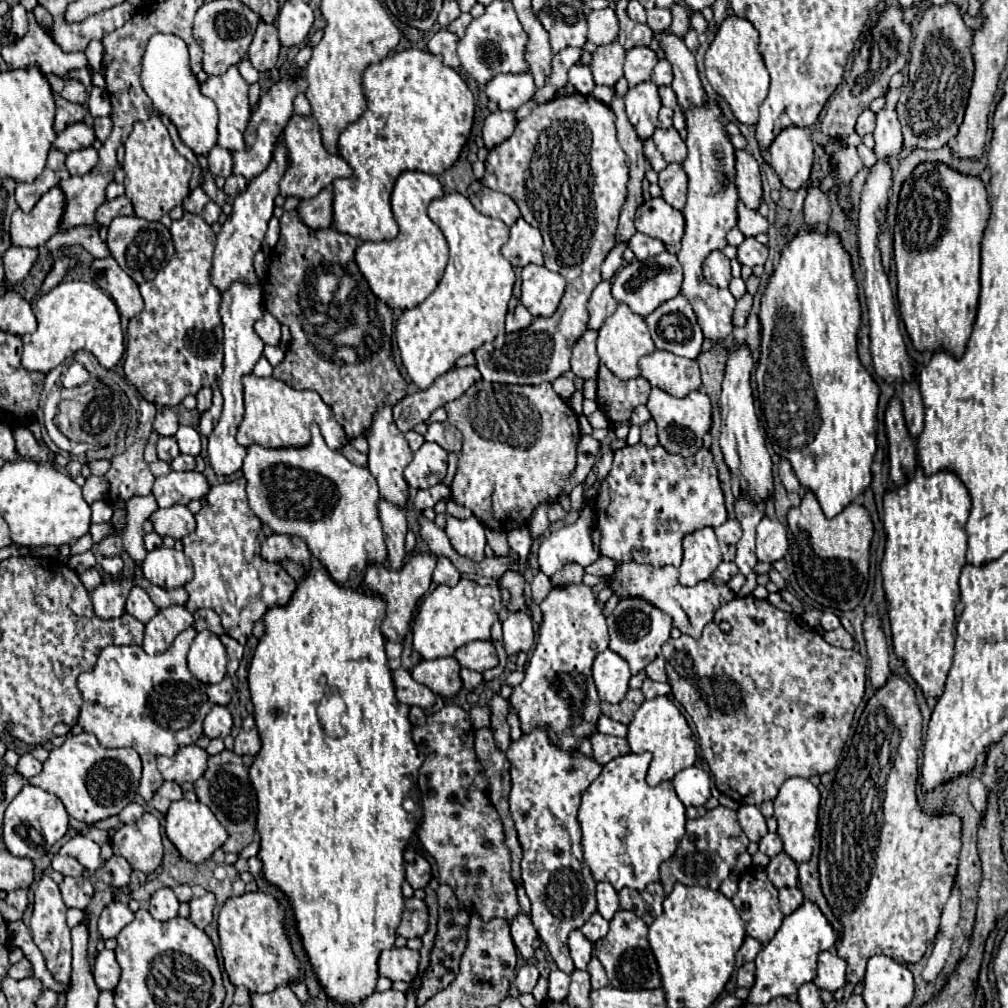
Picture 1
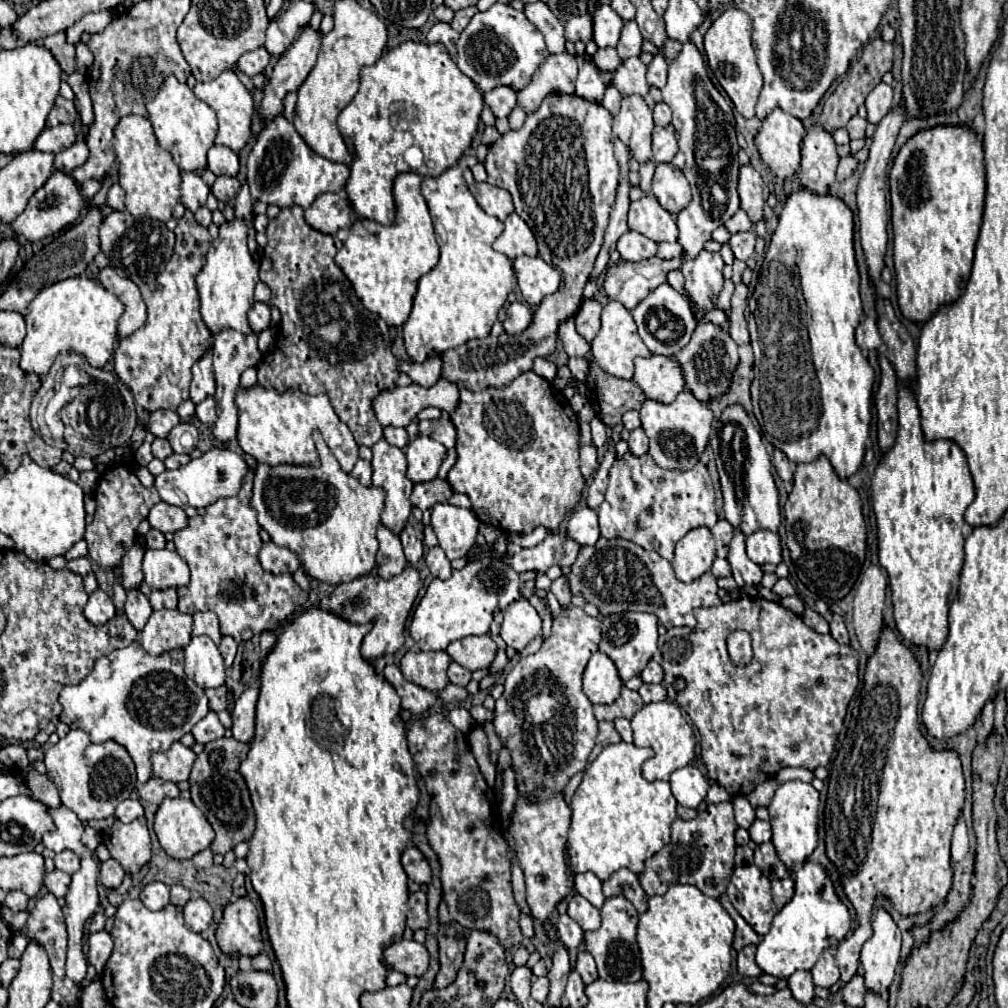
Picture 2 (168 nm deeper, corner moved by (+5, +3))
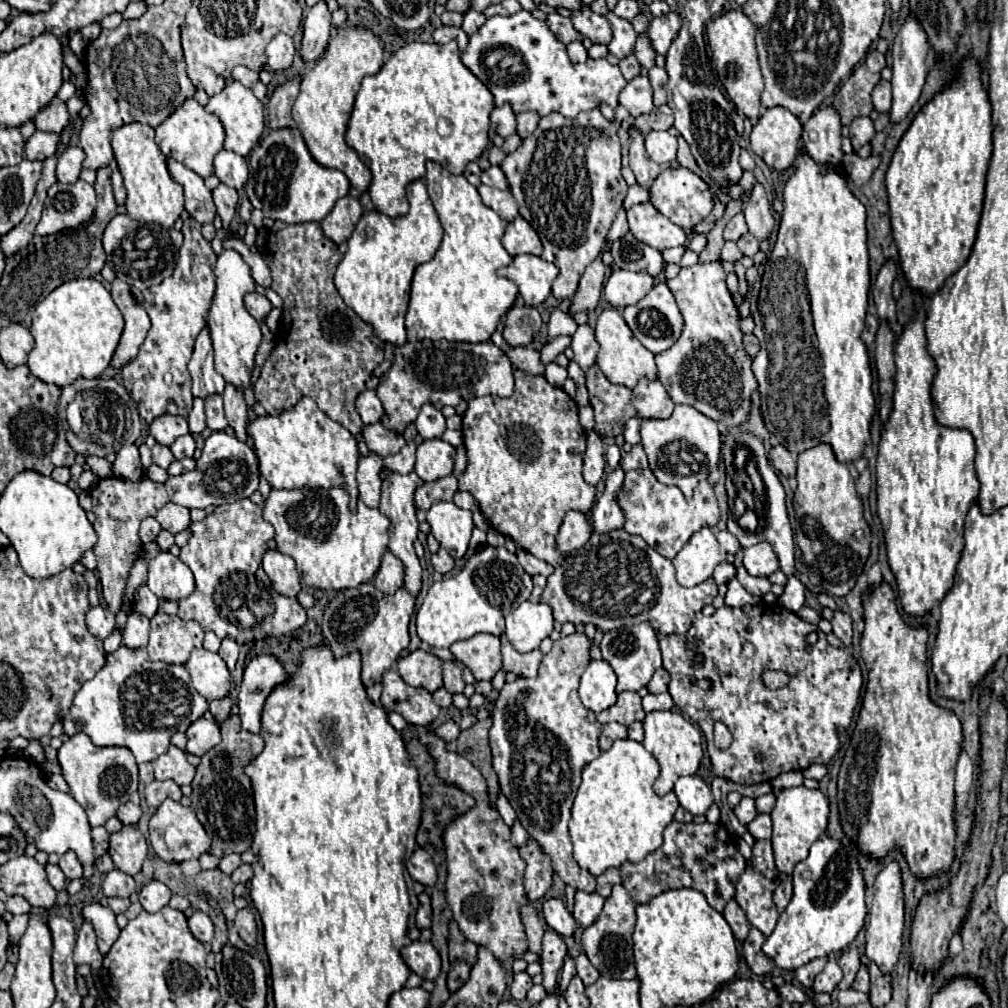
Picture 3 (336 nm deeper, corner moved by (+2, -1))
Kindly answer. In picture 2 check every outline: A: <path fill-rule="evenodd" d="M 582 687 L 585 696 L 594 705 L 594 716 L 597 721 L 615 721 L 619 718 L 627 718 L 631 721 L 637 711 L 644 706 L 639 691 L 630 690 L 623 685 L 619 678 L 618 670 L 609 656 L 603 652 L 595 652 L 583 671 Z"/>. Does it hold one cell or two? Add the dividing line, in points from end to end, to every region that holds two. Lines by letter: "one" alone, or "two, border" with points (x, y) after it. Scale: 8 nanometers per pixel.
A: two, border (623, 685), (619, 695), (611, 703), (594, 705)

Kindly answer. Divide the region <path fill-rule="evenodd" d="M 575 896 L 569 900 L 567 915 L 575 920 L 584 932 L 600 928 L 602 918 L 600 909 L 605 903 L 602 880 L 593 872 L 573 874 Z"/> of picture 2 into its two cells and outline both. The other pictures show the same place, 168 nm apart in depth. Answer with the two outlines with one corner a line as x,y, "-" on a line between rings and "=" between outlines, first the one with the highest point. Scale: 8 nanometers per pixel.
593,872
574,873
573,887
576,893
589,900
597,909
601,909
605,903
602,880
599,880
=
576,893
569,900
567,915
575,920
584,932
597,930
602,922
600,909
593,906
589,900
583,898
579,893

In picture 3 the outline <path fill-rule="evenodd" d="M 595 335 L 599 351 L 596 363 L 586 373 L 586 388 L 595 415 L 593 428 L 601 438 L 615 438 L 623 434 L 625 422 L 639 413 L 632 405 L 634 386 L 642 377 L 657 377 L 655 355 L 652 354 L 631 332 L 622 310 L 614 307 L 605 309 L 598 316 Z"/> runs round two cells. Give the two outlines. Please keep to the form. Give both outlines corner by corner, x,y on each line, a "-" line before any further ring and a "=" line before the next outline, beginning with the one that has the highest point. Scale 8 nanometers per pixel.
614,307
605,309
598,316
595,325
595,335
599,345
596,365
612,384
634,389
642,377
649,377
649,379
657,377
655,355
647,350
631,332
621,309
=
594,363
586,373
586,388
595,415
593,428
601,438
623,434
625,422
639,413
632,405
632,389
612,384

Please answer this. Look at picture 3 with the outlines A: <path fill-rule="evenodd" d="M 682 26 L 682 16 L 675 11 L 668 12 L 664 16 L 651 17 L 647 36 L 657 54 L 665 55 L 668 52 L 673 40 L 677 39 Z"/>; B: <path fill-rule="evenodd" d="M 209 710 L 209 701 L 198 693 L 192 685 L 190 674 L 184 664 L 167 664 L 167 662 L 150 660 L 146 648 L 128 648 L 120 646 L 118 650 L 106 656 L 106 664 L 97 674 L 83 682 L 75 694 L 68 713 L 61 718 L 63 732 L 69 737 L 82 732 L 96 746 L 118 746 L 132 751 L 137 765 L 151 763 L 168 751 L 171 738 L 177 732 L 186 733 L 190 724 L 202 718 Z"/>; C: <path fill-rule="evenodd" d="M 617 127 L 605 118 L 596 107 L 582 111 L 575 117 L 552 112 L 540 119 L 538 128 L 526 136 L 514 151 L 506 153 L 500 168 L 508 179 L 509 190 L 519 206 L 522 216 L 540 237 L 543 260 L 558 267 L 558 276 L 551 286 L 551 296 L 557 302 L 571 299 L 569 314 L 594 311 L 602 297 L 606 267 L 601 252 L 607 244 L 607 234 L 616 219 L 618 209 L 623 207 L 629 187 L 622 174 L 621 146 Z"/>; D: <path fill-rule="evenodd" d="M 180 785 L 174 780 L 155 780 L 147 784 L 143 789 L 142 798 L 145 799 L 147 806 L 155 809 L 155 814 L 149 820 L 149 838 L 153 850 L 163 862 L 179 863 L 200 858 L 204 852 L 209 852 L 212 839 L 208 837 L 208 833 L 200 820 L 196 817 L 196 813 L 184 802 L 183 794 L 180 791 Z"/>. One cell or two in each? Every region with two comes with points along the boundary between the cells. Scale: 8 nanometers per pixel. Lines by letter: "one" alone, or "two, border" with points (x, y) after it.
A: one
B: one
C: two, border (600, 257), (596, 257), (581, 273), (577, 290), (571, 299)
D: two, border (181, 801), (167, 798), (155, 809)

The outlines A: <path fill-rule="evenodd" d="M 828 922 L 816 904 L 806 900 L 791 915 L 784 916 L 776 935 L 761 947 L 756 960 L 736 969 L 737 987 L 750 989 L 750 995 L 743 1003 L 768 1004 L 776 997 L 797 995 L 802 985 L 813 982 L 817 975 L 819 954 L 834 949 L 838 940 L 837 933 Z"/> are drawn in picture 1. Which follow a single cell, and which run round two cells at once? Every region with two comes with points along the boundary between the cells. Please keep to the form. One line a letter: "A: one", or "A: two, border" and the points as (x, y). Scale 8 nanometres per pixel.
A: two, border (754, 962), (754, 980), (751, 988)

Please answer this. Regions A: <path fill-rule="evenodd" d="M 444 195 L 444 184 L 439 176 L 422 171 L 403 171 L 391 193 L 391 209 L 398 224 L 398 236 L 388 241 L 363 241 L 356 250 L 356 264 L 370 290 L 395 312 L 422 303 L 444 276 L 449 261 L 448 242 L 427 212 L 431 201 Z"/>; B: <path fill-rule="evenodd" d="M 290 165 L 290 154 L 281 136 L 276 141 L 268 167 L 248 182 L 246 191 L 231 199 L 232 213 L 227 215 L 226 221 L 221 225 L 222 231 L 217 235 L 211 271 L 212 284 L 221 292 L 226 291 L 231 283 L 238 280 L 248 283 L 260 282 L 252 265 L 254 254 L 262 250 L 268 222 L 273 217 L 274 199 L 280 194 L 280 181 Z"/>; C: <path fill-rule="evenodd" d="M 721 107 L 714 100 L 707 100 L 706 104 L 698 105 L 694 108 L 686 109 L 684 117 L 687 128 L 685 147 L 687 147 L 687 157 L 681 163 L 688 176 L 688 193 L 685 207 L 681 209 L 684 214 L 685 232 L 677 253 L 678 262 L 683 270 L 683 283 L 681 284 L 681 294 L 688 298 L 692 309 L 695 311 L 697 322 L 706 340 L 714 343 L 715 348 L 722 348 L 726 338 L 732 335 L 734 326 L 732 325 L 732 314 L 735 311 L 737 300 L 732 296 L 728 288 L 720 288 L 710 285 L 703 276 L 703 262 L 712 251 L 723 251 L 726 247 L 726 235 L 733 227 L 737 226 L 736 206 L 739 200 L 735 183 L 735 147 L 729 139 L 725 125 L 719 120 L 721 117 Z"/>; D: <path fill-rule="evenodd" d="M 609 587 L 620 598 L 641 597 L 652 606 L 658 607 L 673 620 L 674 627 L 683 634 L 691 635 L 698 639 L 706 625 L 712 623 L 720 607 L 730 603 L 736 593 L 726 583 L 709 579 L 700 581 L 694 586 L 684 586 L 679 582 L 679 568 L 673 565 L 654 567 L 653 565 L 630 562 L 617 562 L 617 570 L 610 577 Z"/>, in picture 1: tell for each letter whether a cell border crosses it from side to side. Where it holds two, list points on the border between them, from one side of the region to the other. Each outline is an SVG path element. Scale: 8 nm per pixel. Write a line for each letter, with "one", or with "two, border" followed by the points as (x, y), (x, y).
A: one
B: one
C: one
D: one

